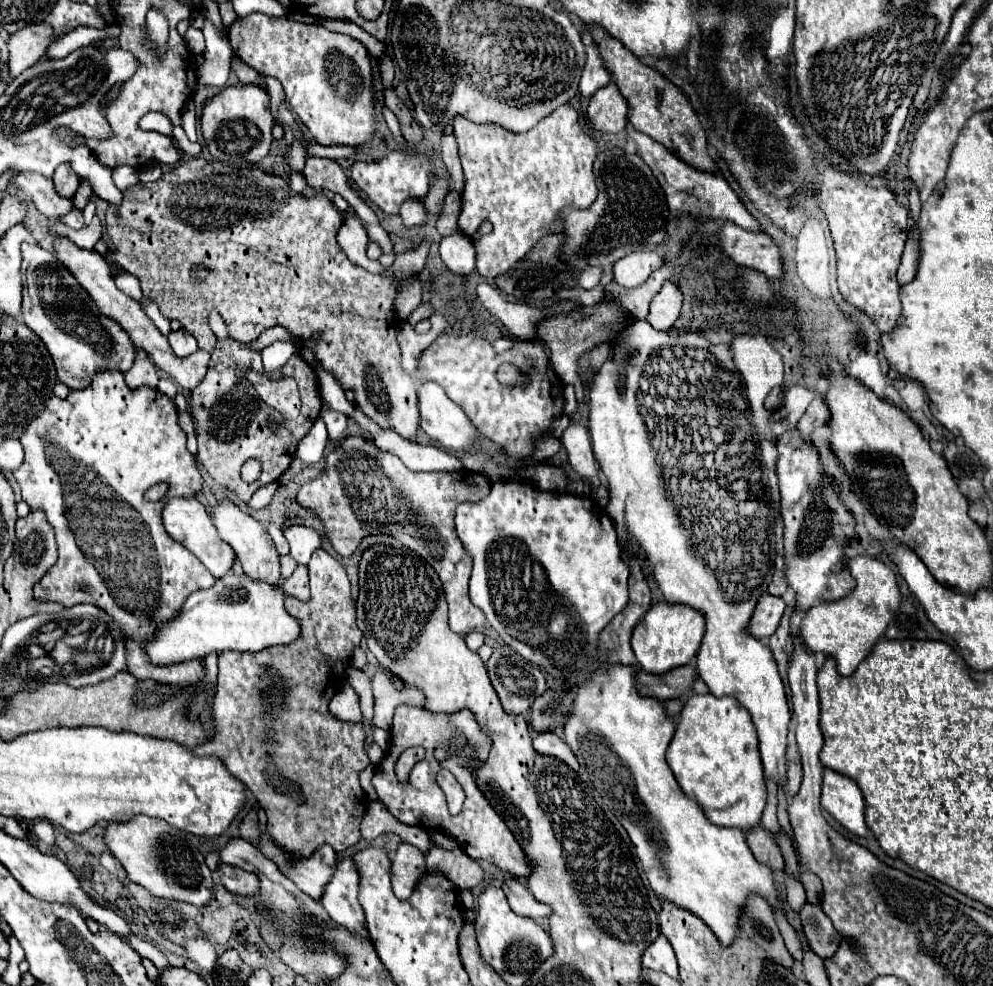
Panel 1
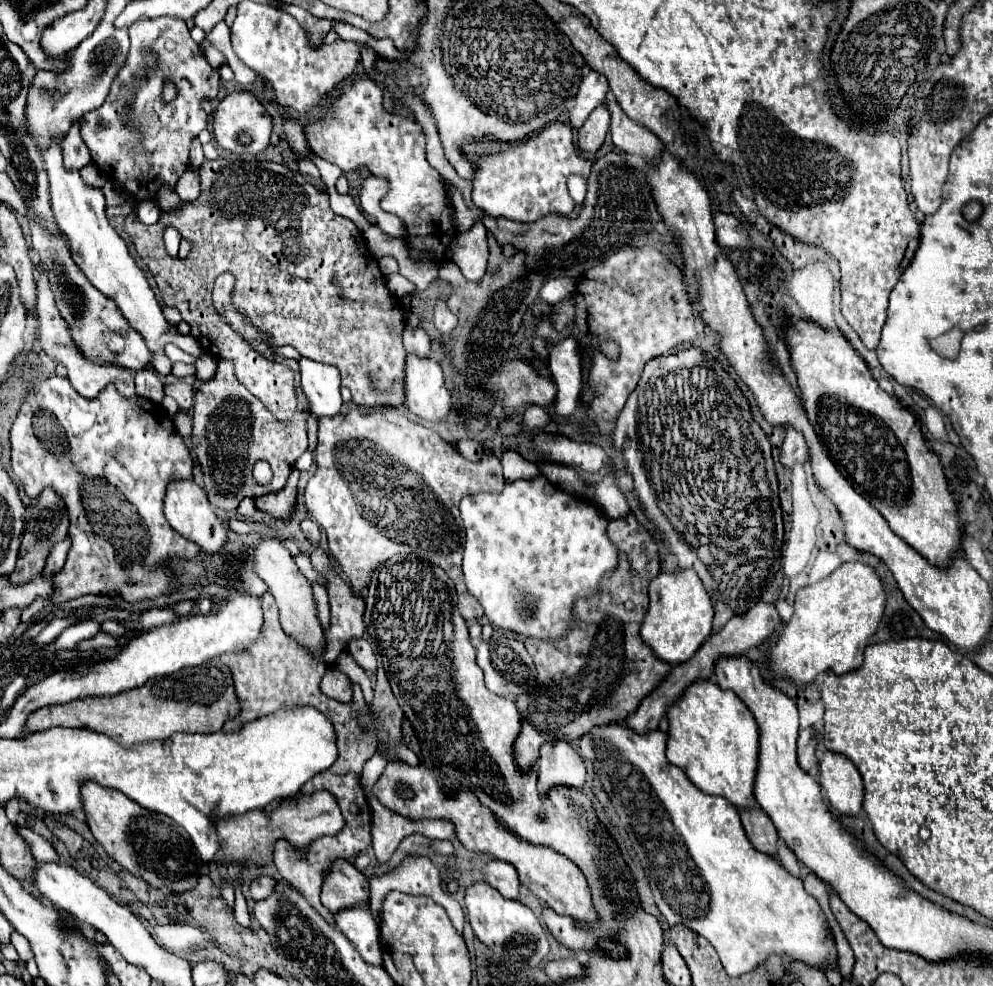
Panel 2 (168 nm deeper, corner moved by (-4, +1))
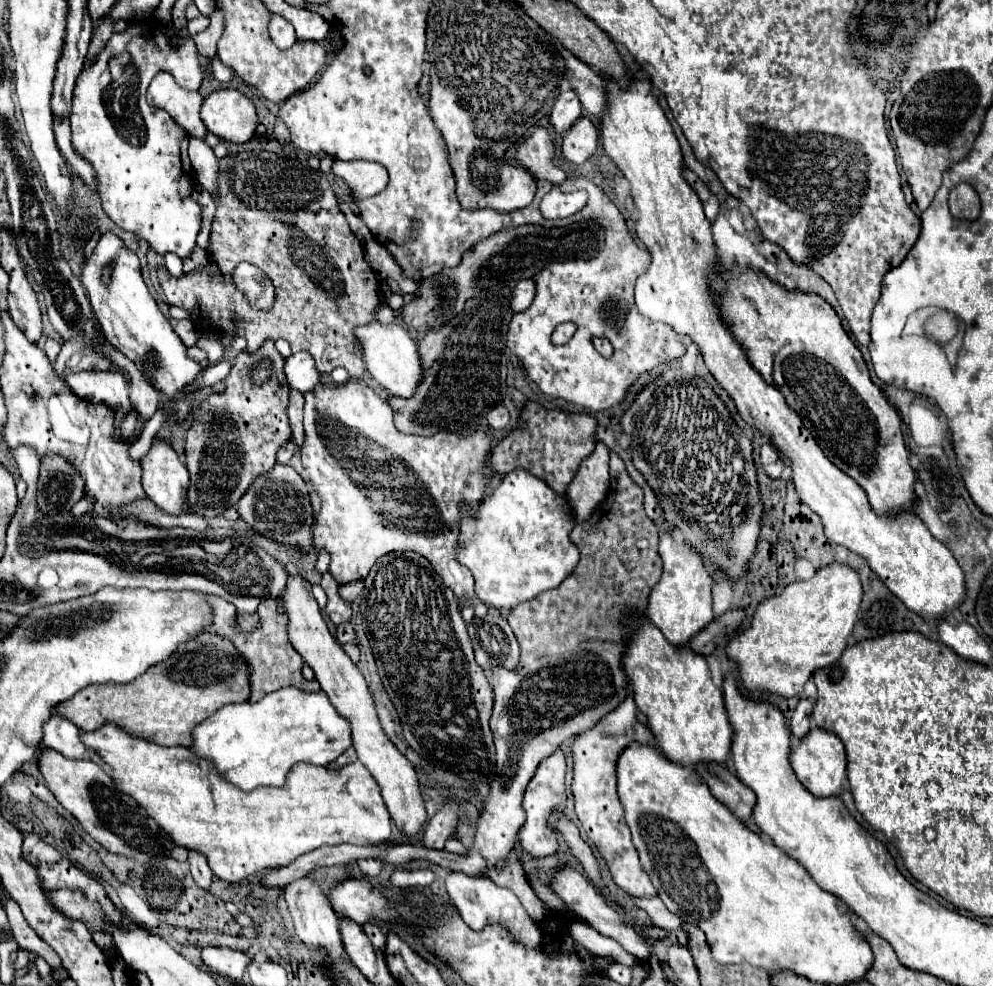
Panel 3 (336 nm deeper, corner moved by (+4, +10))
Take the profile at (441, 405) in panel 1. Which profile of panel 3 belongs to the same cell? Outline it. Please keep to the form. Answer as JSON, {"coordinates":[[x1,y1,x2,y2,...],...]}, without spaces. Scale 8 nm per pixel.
{"coordinates":[[371,321,369,325,357,327,353,335,363,351,363,361,371,377,381,383,389,393,399,397,411,397,421,383,421,359,417,353,417,343,411,339,407,329,399,323,383,325,379,321]]}

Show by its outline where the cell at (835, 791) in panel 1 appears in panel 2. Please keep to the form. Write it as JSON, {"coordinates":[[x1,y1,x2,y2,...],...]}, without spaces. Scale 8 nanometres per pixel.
{"coordinates":[[823,750,819,770,819,784,825,790,831,806,841,816,857,816,863,808,863,778,853,762,841,754]]}

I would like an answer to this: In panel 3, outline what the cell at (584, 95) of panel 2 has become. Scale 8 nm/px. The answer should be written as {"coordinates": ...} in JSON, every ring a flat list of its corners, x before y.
{"coordinates":[[569,89,565,93,561,93,557,97,557,103,553,105,551,109,551,117,549,117,549,123,551,123,551,129,555,133,565,133,577,119,581,117,581,103,577,101,577,95]]}

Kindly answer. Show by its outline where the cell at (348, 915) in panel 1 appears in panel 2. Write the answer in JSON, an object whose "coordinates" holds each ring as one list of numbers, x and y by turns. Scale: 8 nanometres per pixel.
{"coordinates":[[369,904,351,906,335,914,335,926,353,942,365,962,381,966,381,944,379,944,379,926,369,910]]}

